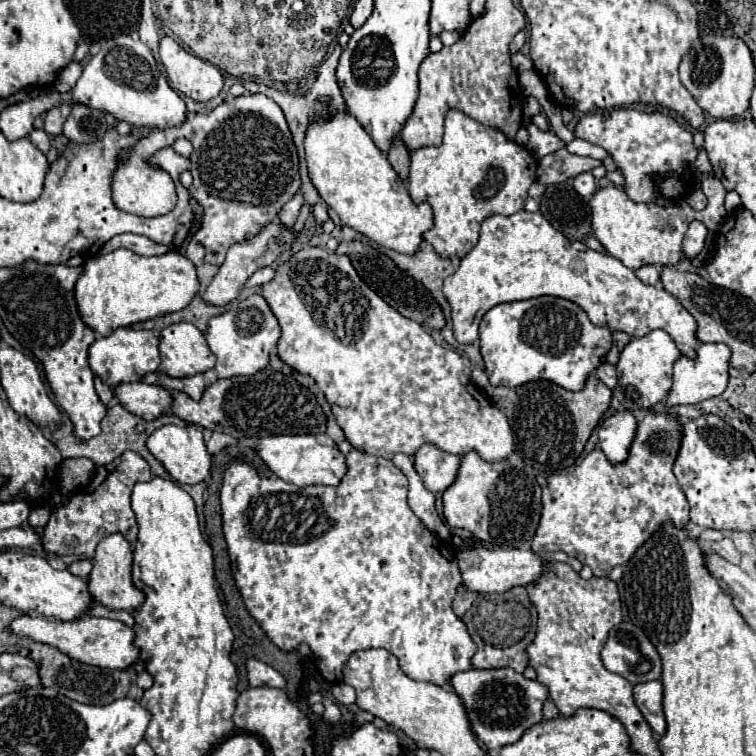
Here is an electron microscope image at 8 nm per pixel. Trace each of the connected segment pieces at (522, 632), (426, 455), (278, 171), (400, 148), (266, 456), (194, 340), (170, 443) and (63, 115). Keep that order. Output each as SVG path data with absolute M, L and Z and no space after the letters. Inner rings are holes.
M518 587L501 595L485 594L484 599L480 599L480 603L475 602L473 604L461 618L466 624L476 647L478 647L476 655L472 657L472 665L478 667L478 669L514 667L516 671L522 673L522 671L526 669L526 665L528 665L526 647L528 647L535 638L538 615L534 607L526 609L526 607L524 607L522 603L518 603L518 601L498 601L498 603L496 603L498 598L518 601L520 601L521 598L522 602L529 602L525 588Z
M422 445L414 453L414 469L432 493L442 493L454 481L458 465L458 455L444 453L442 449L436 449L436 445Z
M252 95L252 101L260 101L256 107L254 105L242 107L242 101L244 97L238 97L230 105L226 105L224 101L210 113L188 113L182 125L168 127L168 129L154 129L148 137L140 139L140 143L136 145L136 153L156 153L162 147L170 147L180 137L186 137L194 145L194 151L190 155L190 163L192 163L190 173L194 177L194 183L190 185L188 191L202 205L204 215L198 231L192 235L192 241L204 247L206 251L204 261L212 265L222 265L230 245L244 241L246 235L256 235L266 223L274 221L282 205L288 203L292 195L300 189L298 153L282 109L272 99L260 95Z
M394 139L392 141L392 147L390 147L390 151L388 151L388 161L392 163L392 167L394 167L394 171L406 181L406 177L408 177L408 167L410 167L410 151L408 151L408 147L402 143L402 139Z
M272 435L262 437L258 445L258 455L264 463L284 481L308 487L308 485L340 485L344 473L348 471L346 455L338 451L336 445L320 445L314 435Z
M174 323L168 325L166 329L162 329L160 333L160 373L166 373L170 377L190 377L190 375L198 375L204 373L208 369L214 367L216 363L216 355L210 351L206 337L192 325L192 323Z
M164 425L164 427L156 429L148 437L146 445L148 445L150 453L158 461L162 461L162 465L172 475L172 479L182 483L182 485L202 483L210 475L212 455L206 451L206 445L204 445L204 439L202 439L202 431L196 425Z
M62 105L58 109L50 109L44 117L44 131L48 135L60 135L62 133L62 127L64 127L64 121L68 119L70 115L70 107L68 105Z

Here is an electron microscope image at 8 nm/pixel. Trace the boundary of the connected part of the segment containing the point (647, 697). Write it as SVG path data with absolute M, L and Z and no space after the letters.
M648 681L634 685L634 701L652 731L662 737L666 733L666 717L662 711L662 683Z

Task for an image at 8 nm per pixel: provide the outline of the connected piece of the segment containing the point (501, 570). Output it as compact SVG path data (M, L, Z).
M472 547L466 551L460 551L456 555L460 573L462 573L462 585L468 591L474 593L504 593L516 585L532 583L540 577L544 563L532 553L524 549L486 549L486 547Z

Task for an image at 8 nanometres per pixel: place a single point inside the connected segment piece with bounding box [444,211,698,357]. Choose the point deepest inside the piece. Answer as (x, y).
(522, 256)

